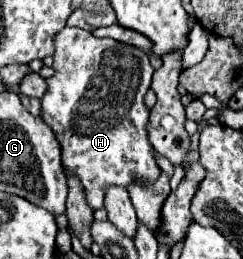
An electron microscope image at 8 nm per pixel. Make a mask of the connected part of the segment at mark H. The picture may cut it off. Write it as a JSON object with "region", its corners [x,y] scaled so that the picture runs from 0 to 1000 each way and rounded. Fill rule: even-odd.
{"region":[[[272,100],[230,131],[222,154],[222,270],[230,286],[198,301],[198,355],[173,378],[173,456],[214,486],[247,564],[263,649],[305,664],[354,734],[362,788],[395,811],[428,795],[436,718],[527,718],[551,695],[634,703],[658,680],[658,649],[626,602],[626,564],[609,548],[609,417],[593,409],[593,363],[617,340],[634,263],[617,255],[609,208],[560,178],[527,178],[453,147],[395,147],[362,116]]]}

